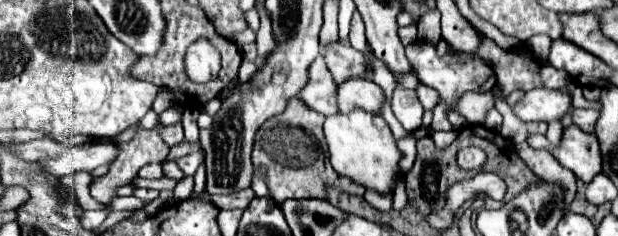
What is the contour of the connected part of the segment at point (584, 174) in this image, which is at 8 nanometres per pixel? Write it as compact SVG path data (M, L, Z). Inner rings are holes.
M575 124L565 128L561 144L555 148L547 142L543 134L529 134L527 144L531 148L545 148L549 150L557 162L565 168L569 168L577 178L581 178L585 184L595 178L595 174L601 170L601 154L599 154L599 142L595 134L587 134L579 130Z

